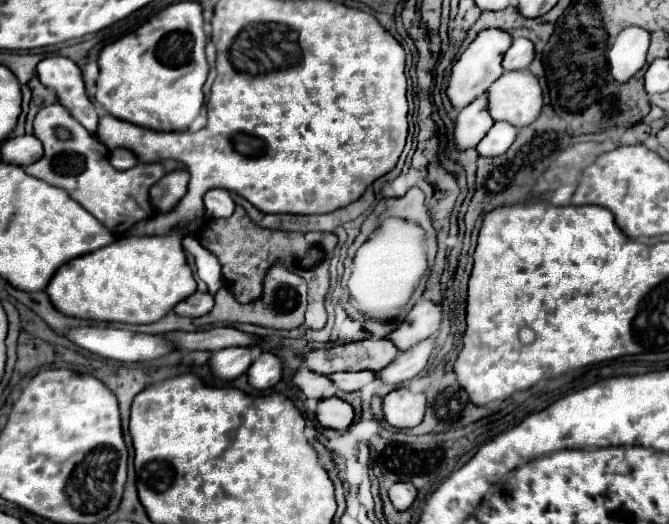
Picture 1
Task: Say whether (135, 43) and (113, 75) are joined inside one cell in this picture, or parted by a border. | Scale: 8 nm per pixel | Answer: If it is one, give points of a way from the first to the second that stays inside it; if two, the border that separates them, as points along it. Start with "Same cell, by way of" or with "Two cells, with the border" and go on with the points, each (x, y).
Same cell, by way of (111, 53)

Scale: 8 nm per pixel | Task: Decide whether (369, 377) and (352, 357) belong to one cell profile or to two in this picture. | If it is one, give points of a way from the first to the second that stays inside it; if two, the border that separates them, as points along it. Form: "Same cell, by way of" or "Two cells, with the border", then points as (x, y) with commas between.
Two cells, with the border (330, 376), (333, 373), (338, 372), (357, 372), (364, 370), (378, 372)

